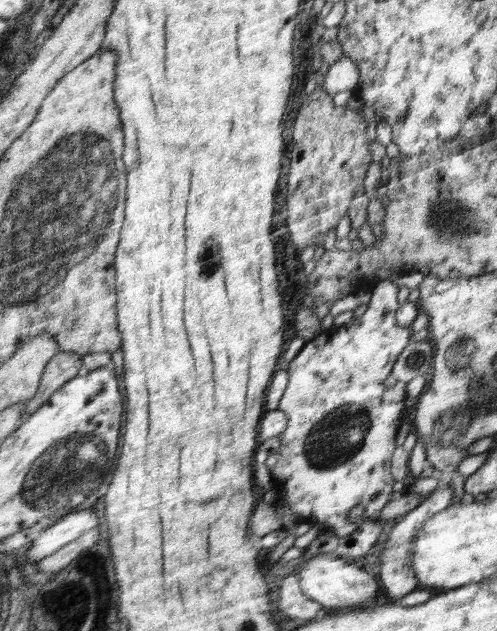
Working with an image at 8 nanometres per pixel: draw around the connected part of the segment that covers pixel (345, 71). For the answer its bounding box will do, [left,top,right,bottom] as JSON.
[322,55,359,96]

